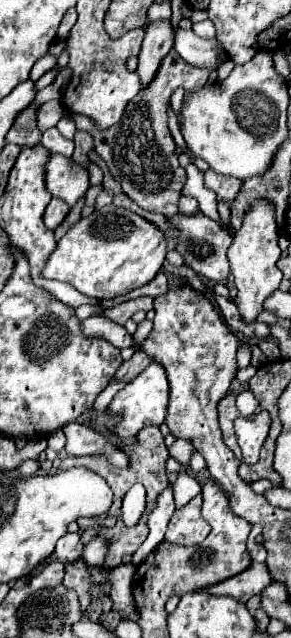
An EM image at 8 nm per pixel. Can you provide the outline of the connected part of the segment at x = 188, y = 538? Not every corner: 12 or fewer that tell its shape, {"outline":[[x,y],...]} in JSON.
{"outline":[[201,495],[173,515],[165,539],[199,545],[209,531]]}

